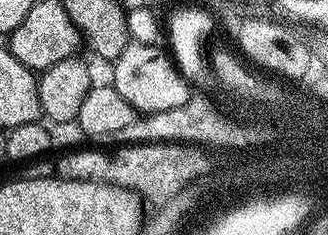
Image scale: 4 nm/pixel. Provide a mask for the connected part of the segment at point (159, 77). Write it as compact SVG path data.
M128 42L121 57L114 59L112 67L115 68L111 71L110 82L137 113L147 115L175 109L184 105L193 92L191 84L176 67L175 60L159 45Z

